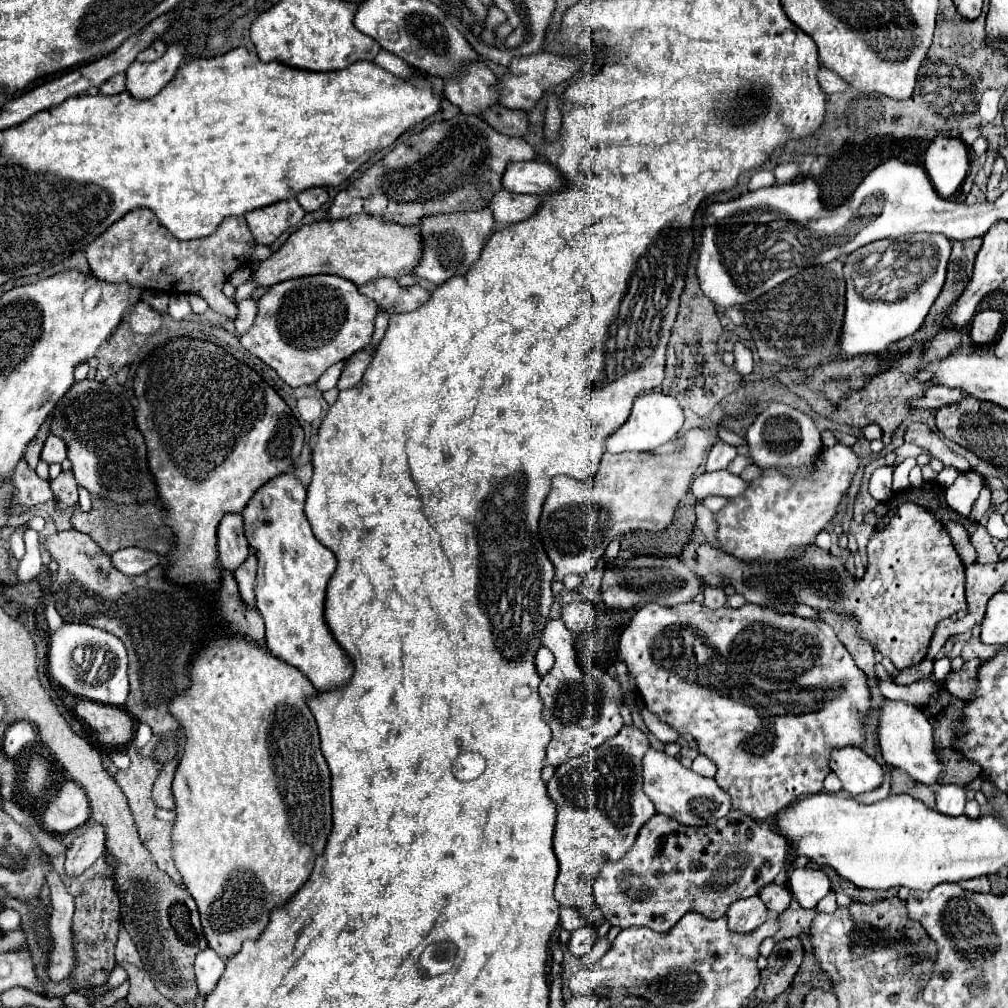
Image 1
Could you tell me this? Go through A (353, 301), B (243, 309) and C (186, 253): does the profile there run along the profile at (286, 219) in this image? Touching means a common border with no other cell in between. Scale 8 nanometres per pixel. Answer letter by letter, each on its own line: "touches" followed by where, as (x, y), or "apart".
A: apart
B: apart
C: touches (250, 229)

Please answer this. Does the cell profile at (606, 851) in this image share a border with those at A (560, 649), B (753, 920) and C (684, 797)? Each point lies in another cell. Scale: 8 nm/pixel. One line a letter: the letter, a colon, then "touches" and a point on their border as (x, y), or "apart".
A: touches (592, 749)
B: apart
C: touches (642, 783)

